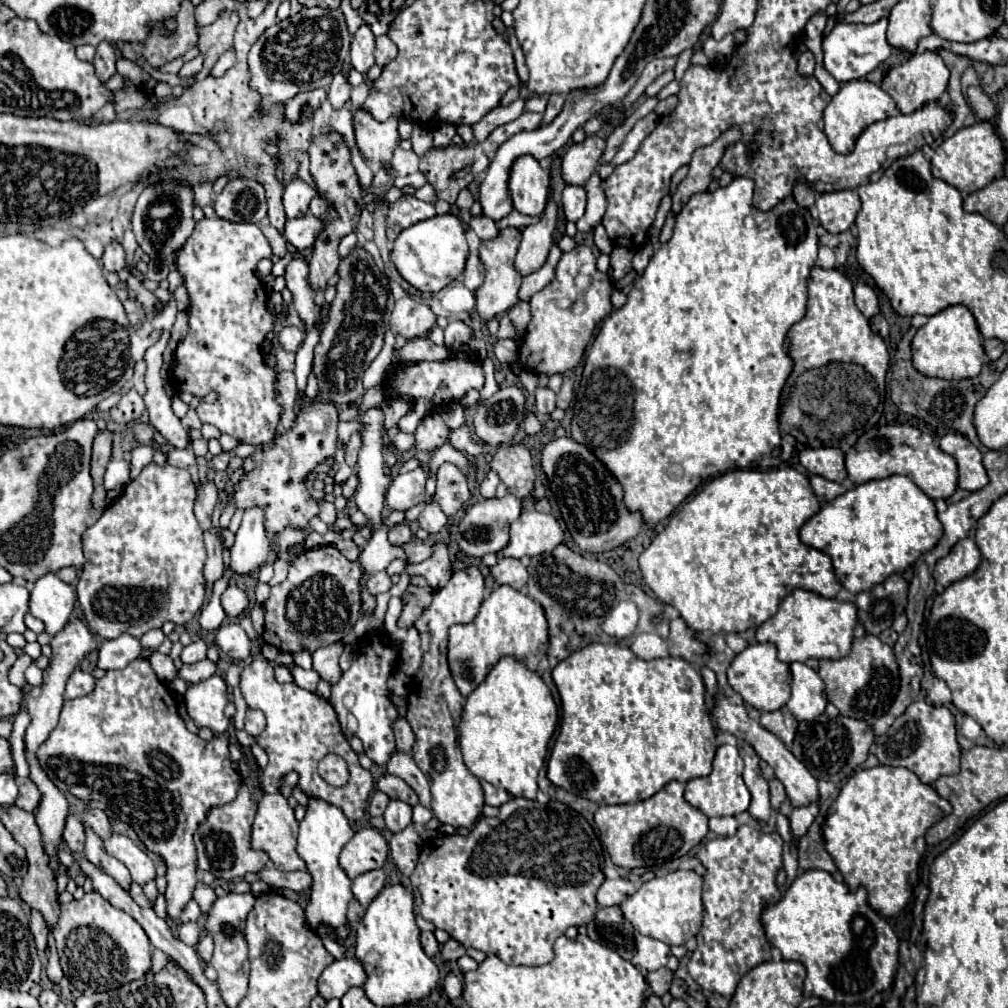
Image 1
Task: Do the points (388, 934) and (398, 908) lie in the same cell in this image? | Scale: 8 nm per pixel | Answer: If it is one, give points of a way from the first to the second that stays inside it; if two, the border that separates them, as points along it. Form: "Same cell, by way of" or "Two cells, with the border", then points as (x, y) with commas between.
Same cell, by way of (387, 920)

